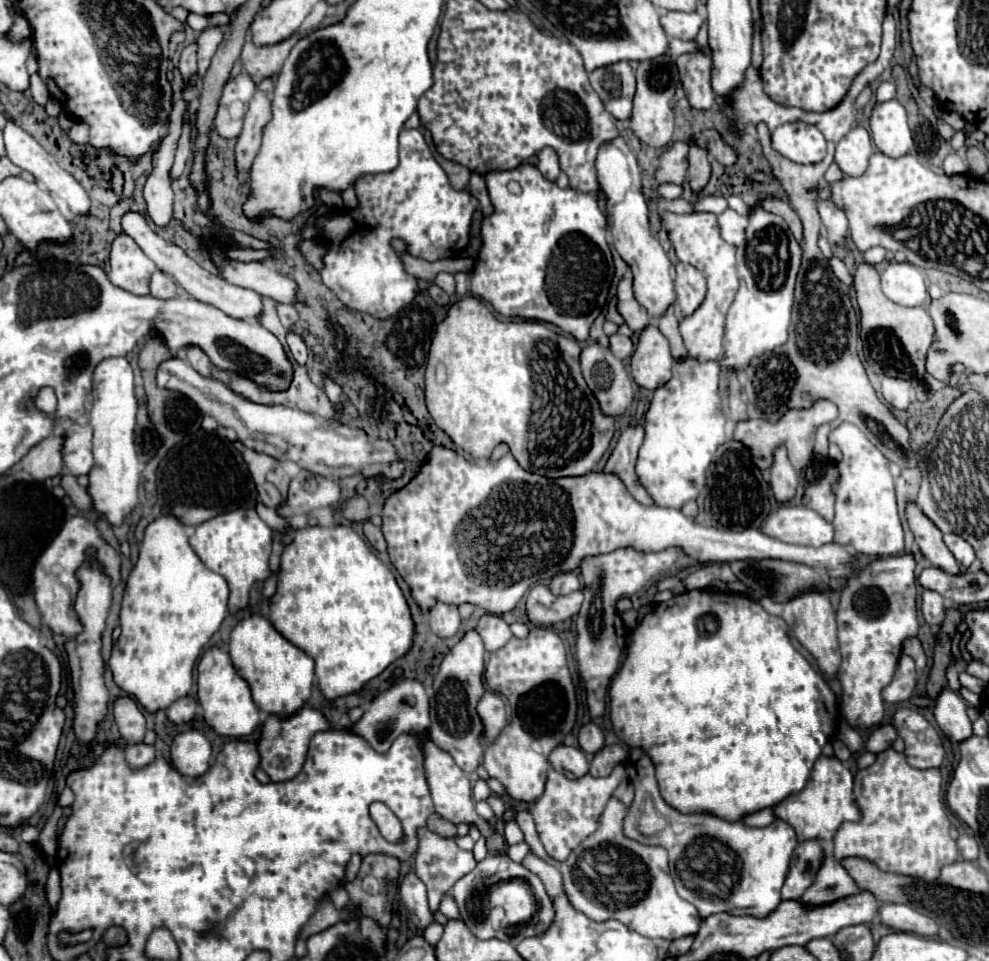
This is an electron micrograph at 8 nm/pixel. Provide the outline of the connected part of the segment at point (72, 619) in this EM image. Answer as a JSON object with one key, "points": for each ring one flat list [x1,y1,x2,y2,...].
{"points":[[71,516,63,524,61,532,55,536,55,540,49,544,49,548,41,554,41,558,35,564,33,570,33,588,35,588,35,602,39,606,43,622,55,632,63,634,67,638,79,634,79,620,73,612,73,602,75,602,75,592,77,592,77,580,75,580,75,570,83,562,85,548,97,548,97,560,107,568,107,574,113,580,113,586,119,584,119,568,121,568,121,558,119,552,115,552,103,538,101,532,83,516]]}

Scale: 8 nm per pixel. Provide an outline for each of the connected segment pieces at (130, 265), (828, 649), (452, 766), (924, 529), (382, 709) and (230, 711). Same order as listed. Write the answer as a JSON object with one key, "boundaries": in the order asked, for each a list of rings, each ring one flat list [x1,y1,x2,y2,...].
{"boundaries":[[[121,232,113,238,109,262,109,280,115,286,135,292,139,296,149,294,149,280,157,268,127,234]],[[807,592,803,596,797,596,795,600,787,602,787,604,773,604,773,600,763,598,761,606,773,614,779,616,787,622,787,626,791,628,793,636,801,642,801,646,817,660,819,670,827,676,827,678,835,678,839,662,841,662,841,652,839,652,839,642,837,642,837,624,835,624,835,612,831,608,829,602,829,594,825,592]],[[429,738,421,742,421,750,423,750,423,756,425,756,425,776,427,776,427,784,429,784,429,790,431,790,433,804,435,804,435,812,441,814,449,822,455,822,455,824,465,822,469,826,475,826,481,832,481,836,487,840,489,854,493,854,493,856,501,854,505,840,503,840,501,834,497,834,497,828,491,822,477,816,475,800,471,796,471,784,469,784,467,774,453,762,453,758,447,752,437,748]],[[917,504,907,506,907,520,911,526,911,532,915,534,915,542,919,544,923,556,937,568,949,572,949,574,961,574,961,566,957,564,955,556,947,552,947,546,943,544,943,534,931,520,919,510]],[[403,678,373,700,371,708,363,714,363,718,353,724,353,730,359,732,359,736,363,736,377,752,387,752,395,736,405,732,425,734,429,730,429,724,429,696,425,692,425,686,419,680]],[[221,648,205,650,203,658,197,664,197,698,203,706,205,722,221,736,247,736,259,726,259,708,251,698,251,690,231,666,229,654]]]}

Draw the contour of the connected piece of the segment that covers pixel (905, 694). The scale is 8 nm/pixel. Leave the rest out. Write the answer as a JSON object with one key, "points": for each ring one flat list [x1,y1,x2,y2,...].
{"points":[[901,654,897,668,895,668,895,676,891,680,889,686,883,688,881,696,885,702,895,704,895,702,905,702,913,690,917,686,917,670,915,670,915,662,911,656]]}

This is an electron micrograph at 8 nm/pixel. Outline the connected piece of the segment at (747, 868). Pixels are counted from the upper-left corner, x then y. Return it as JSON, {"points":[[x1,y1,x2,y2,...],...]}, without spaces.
{"points":[[631,748,625,760,625,770,635,784,635,800,625,818,625,836,639,840,641,844,653,844,653,836,647,838,637,830,637,818,633,816,633,812,641,810,643,802,649,796,655,808,669,820,667,852,671,878,675,880,679,896,691,902,699,910,701,918,717,912,767,916,779,906,781,886,789,872,791,856,797,846,795,830,787,822,775,820,771,826,751,828,743,822,727,822,711,814,677,812,661,798,653,762,641,748]]}

